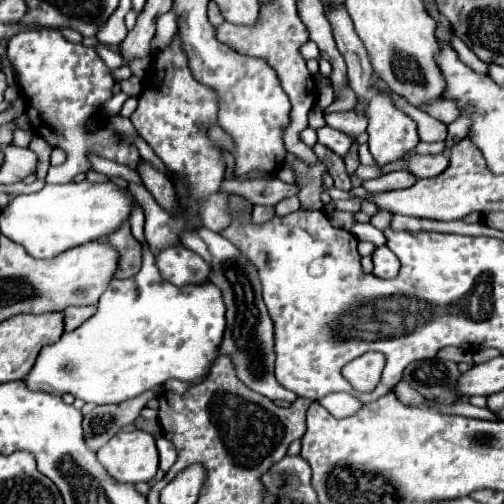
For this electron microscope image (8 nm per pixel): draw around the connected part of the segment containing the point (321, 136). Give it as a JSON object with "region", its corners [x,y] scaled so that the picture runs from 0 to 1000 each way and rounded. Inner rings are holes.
{"region":[[[651,248],[635,252],[627,264],[631,264],[631,284],[647,288],[651,296],[659,296],[659,300],[663,300],[667,308],[675,308],[675,312],[683,312],[683,308],[690,304],[694,288],[698,288],[698,276],[694,276],[687,264],[667,260],[667,256],[651,252]]]}

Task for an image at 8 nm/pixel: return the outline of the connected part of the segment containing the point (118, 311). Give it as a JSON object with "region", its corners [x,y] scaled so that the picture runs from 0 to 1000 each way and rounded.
{"region":[[[286,486],[282,502],[282,534],[258,554],[226,554],[218,569],[202,581],[194,597],[194,617],[187,621],[187,629],[179,629],[179,637],[163,641],[143,661],[127,661],[115,681],[83,688],[67,732],[48,752],[60,772],[107,784],[143,780],[155,792],[206,804],[242,800],[250,792],[274,788],[278,780],[325,764],[333,752],[381,760],[385,752],[413,748],[421,720],[433,708],[440,657],[448,653],[448,609],[440,577],[425,562],[365,569],[337,565],[337,558],[321,554],[294,486]]]}

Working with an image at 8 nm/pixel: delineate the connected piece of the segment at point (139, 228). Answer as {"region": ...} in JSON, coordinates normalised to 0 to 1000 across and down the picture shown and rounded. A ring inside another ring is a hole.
{"region":[[[270,405],[266,415],[262,415],[262,423],[258,427],[256,444],[260,452],[262,464],[268,472],[278,480],[288,478],[286,466],[286,442],[288,442],[288,429],[284,415]]]}

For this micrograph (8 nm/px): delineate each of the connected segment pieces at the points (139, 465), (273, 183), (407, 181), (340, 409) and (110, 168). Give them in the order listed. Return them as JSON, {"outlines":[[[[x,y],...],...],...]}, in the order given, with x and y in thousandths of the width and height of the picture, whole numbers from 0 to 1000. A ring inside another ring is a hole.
{"outlines":[[[[238,855],[194,895],[194,915],[234,958],[298,954],[313,935],[313,891],[290,855]]],[[[448,355],[440,363],[440,379],[488,391],[504,407],[548,407],[563,391],[587,387],[591,375],[575,363],[556,355],[508,355],[508,359],[476,359],[476,355]]],[[[782,339],[754,347],[734,359],[718,359],[718,371],[730,375],[734,383],[766,383],[766,379],[786,379],[786,375],[810,375],[825,363],[825,351],[806,339]]],[[[694,780],[647,784],[635,800],[643,800],[643,808],[659,808],[659,823],[663,827],[694,827],[694,823],[702,823],[718,808],[718,796],[710,796]]],[[[175,304],[175,315],[179,315],[179,323],[183,323],[183,335],[194,339],[194,343],[206,343],[206,347],[214,347],[214,351],[234,347],[234,351],[246,351],[250,359],[266,359],[266,363],[278,363],[278,359],[282,359],[278,347],[274,347],[274,339],[266,339],[266,335],[242,327],[242,323],[226,323],[226,319],[206,315],[206,312],[198,312],[198,308],[187,308],[187,304]]]]}

